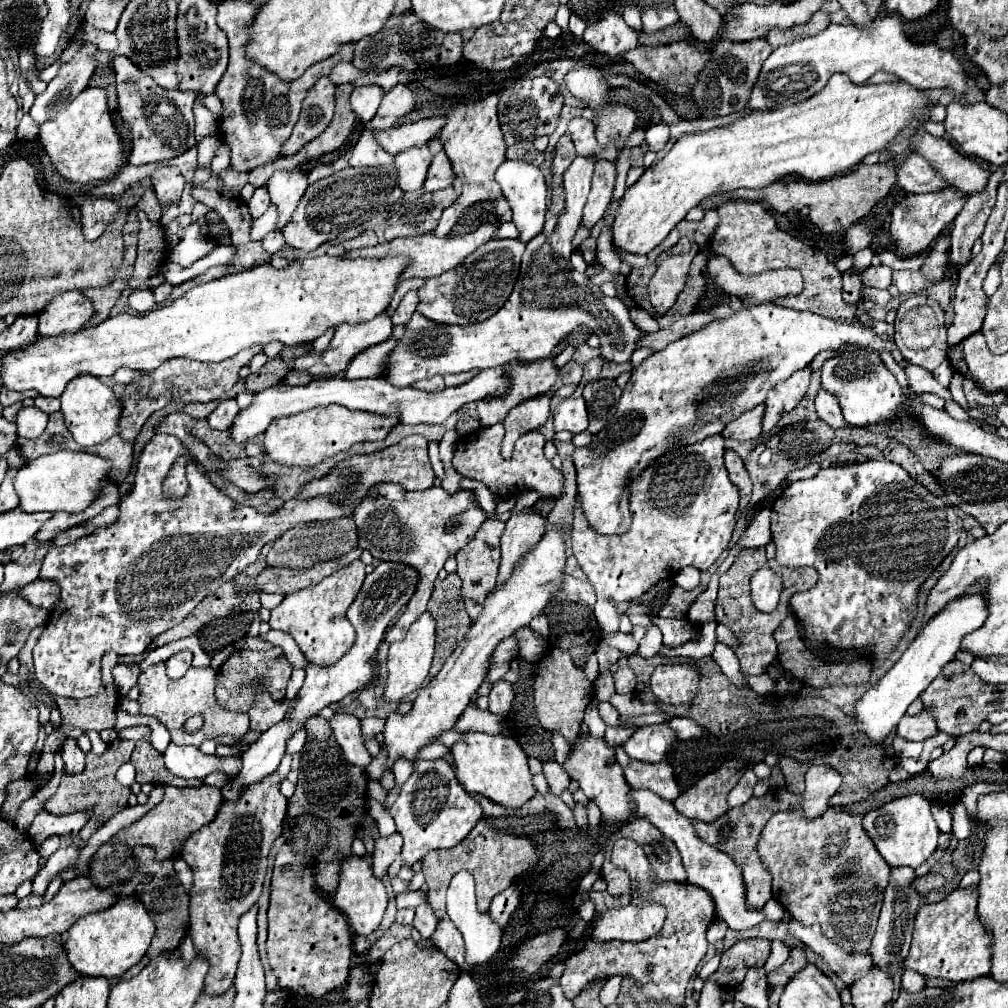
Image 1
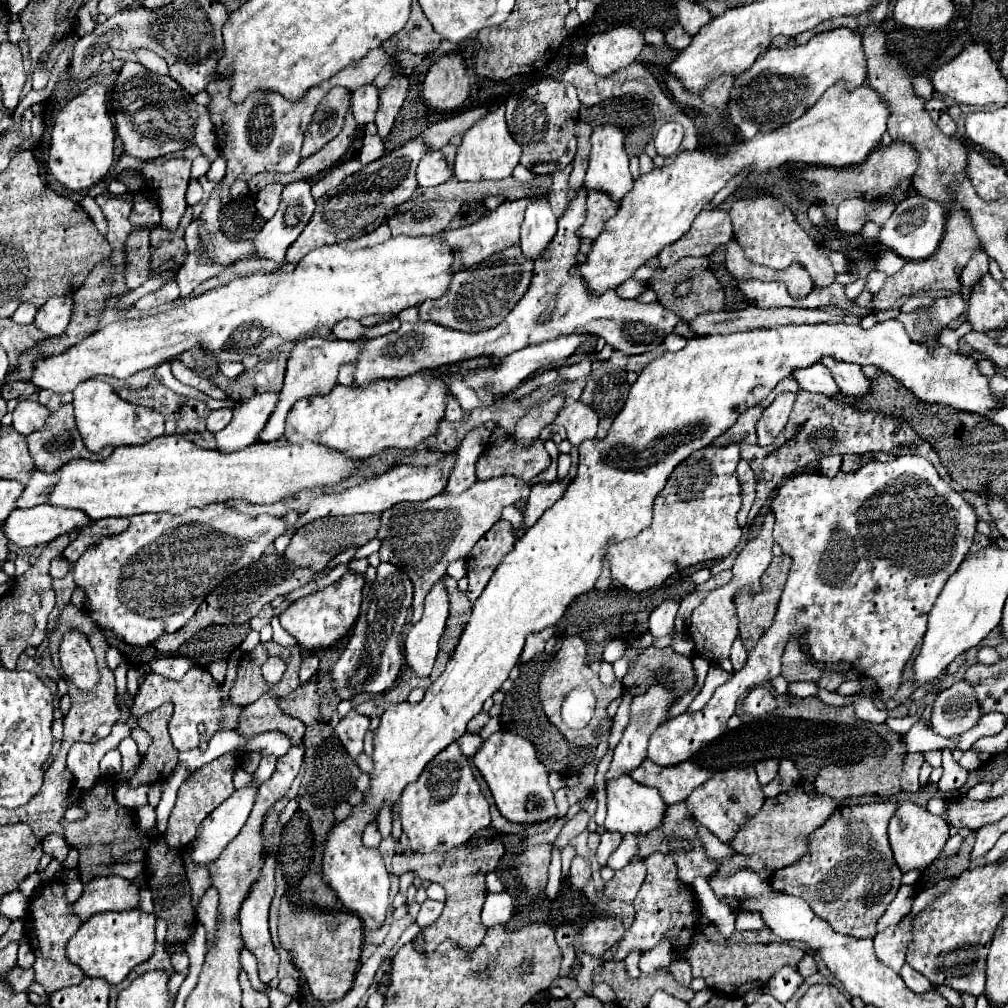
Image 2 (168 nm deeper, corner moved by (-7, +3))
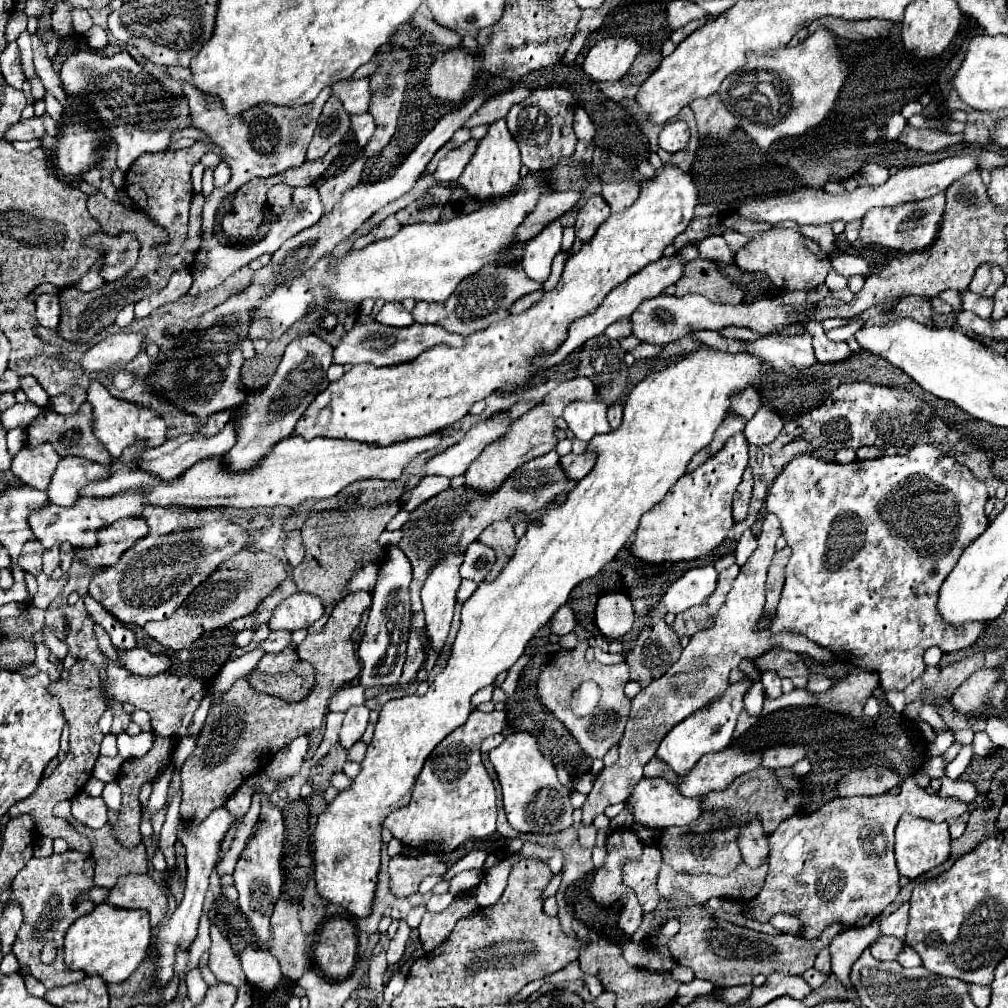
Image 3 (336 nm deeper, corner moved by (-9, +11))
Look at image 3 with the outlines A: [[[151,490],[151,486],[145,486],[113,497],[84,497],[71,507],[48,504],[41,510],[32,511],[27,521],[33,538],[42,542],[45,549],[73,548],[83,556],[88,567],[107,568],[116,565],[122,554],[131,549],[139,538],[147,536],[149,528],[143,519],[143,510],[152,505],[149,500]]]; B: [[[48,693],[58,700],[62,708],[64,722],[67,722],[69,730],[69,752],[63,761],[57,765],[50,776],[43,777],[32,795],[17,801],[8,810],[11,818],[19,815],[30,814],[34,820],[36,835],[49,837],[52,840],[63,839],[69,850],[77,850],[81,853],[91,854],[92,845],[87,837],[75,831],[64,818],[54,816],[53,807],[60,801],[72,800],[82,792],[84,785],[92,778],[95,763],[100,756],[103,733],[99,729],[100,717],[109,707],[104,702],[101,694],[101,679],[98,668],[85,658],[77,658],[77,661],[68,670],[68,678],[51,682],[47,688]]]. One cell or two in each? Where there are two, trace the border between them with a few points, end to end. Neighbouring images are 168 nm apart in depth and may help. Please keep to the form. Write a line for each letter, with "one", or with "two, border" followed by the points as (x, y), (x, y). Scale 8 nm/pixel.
A: two, border (142, 517), (118, 519), (96, 535), (96, 545), (76, 551)
B: one

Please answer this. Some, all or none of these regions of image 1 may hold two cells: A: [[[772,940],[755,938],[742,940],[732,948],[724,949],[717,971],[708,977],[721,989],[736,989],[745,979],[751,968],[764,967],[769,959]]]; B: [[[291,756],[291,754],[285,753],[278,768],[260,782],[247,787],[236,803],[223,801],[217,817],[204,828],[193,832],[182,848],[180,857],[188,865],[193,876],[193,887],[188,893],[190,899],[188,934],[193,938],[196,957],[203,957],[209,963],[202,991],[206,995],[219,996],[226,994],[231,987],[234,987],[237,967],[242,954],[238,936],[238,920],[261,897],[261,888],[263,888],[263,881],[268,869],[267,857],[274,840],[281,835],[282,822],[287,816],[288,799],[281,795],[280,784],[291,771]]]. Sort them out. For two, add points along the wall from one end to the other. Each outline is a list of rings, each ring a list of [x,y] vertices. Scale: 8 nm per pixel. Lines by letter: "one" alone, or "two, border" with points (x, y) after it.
A: one
B: one

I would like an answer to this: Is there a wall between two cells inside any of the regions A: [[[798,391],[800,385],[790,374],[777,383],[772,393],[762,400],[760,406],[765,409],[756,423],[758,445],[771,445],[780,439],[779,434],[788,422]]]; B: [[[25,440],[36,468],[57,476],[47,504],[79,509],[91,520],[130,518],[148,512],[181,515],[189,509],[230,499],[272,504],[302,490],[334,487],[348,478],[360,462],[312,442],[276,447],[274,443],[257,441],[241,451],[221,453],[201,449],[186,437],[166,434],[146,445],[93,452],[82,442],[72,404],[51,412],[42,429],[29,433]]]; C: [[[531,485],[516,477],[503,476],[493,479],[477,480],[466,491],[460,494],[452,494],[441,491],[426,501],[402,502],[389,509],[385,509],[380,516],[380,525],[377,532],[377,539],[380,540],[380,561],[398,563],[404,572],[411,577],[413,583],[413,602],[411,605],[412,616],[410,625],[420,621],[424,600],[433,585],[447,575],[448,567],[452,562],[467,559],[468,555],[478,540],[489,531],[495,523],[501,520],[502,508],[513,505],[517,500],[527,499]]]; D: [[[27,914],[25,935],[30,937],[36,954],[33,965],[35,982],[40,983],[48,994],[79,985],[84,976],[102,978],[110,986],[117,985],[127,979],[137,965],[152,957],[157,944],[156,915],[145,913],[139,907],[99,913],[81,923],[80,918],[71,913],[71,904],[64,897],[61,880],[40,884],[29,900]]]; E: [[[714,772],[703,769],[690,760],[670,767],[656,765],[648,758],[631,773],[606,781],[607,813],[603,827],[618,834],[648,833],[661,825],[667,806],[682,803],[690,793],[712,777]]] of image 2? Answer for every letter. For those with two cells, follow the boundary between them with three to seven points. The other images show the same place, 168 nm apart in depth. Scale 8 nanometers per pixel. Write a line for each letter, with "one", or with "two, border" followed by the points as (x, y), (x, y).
A: two, border (795, 393), (790, 391), (781, 392), (765, 407)
B: two, border (110, 449), (110, 453), (102, 459), (72, 458), (60, 465), (53, 473)
C: one
D: two, border (81, 923), (69, 937), (65, 946), (65, 953), (85, 975)
E: two, border (628, 774), (637, 782), (654, 787), (667, 805)

